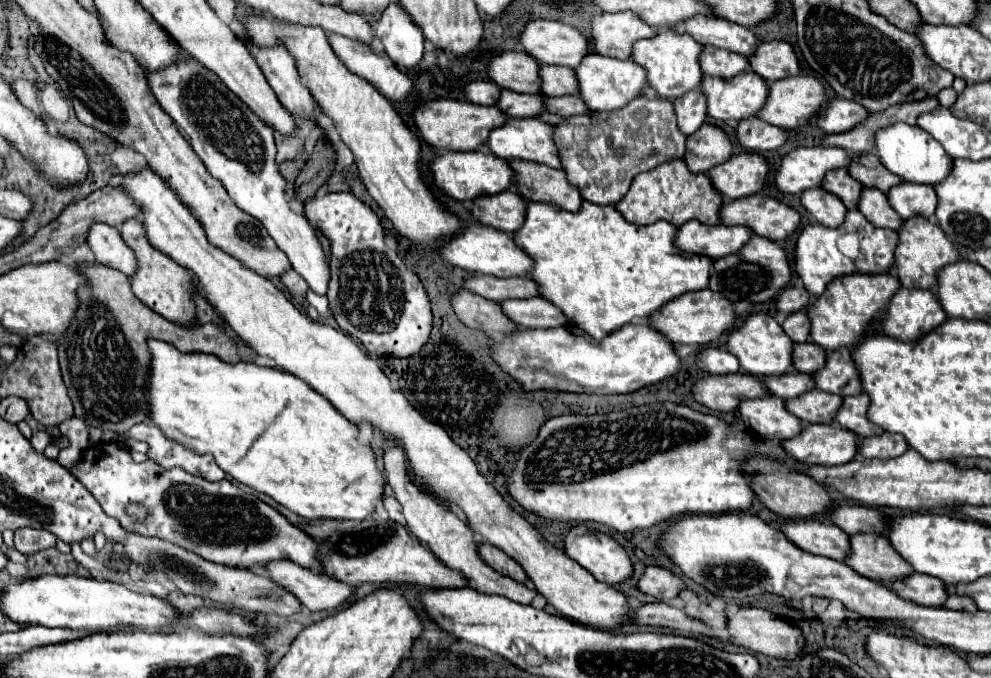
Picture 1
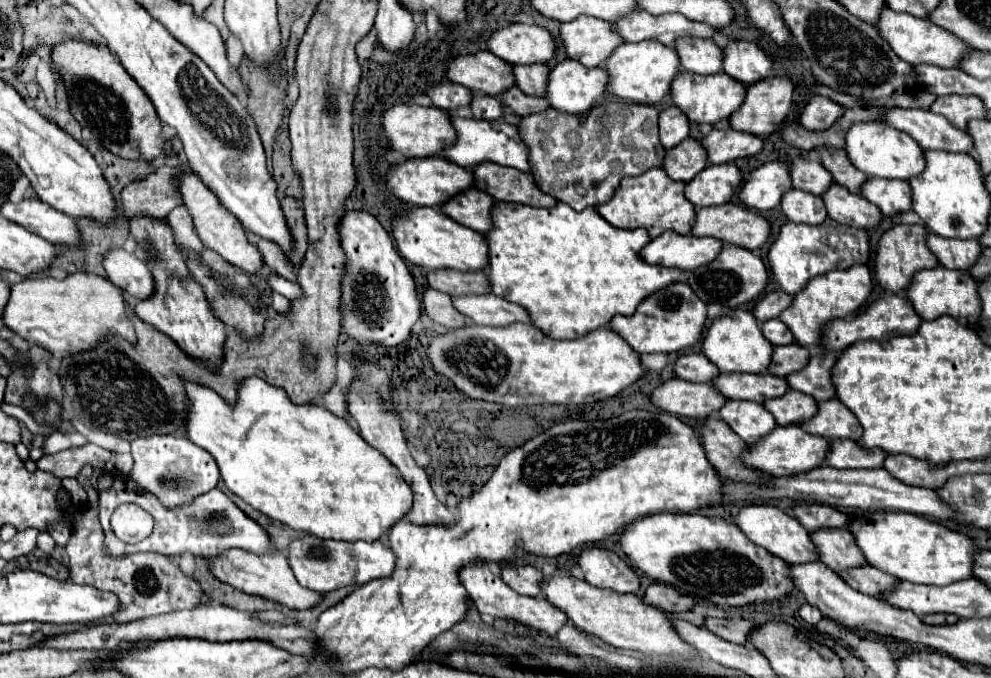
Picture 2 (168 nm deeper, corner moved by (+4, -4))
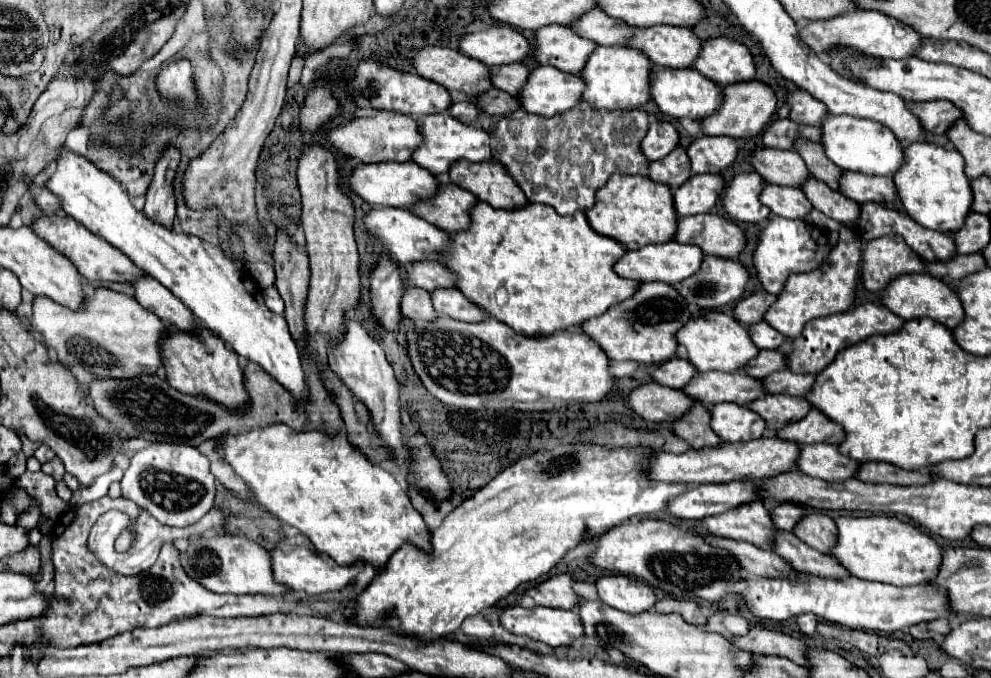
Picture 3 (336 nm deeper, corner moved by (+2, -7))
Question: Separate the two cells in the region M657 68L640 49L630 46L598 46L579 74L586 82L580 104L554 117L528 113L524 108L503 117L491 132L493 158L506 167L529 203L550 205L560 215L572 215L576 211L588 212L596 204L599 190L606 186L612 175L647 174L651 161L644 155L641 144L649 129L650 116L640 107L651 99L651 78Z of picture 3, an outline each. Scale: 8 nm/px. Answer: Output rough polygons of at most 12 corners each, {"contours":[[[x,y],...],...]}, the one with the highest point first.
{"contours":[[[598,46],[582,100],[609,111],[651,99],[657,68],[640,49]],[[581,100],[491,132],[529,203],[588,212],[647,174],[650,116]]]}

